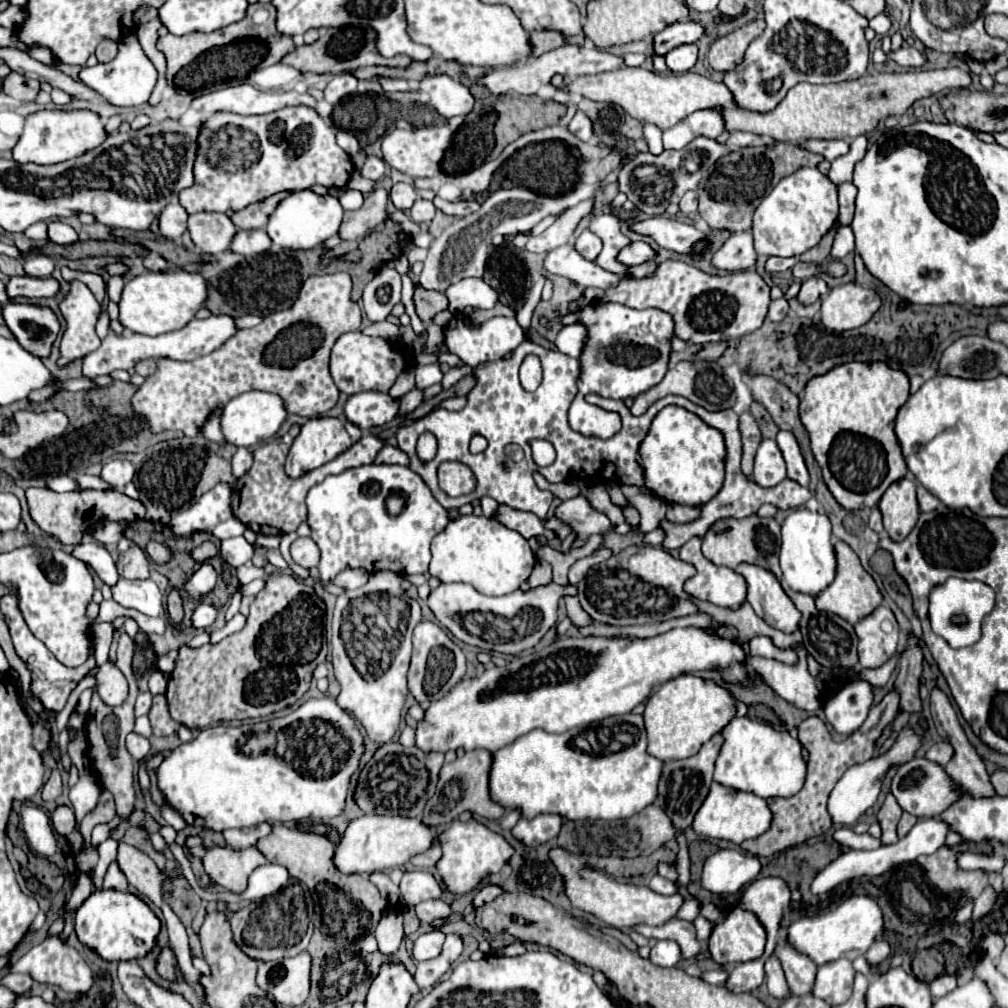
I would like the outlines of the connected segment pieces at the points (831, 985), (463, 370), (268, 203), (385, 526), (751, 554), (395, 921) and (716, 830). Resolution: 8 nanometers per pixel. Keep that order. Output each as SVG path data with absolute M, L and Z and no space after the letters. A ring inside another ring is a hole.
M838 959L834 963L822 965L818 969L812 993L814 997L824 999L828 1005L840 1005L852 995L854 975L856 971L848 959Z
M466 365L466 367L460 367L460 369L450 369L440 383L442 383L444 389L450 389L452 385L456 385L462 377L466 377L466 375L470 375L470 373L472 373L472 369L470 369L468 365Z
M282 191L282 193L276 193L264 201L258 201L254 205L248 205L246 209L242 211L236 211L232 213L232 223L238 227L238 229L264 229L266 223L268 223L268 217L272 215L272 211L276 209L276 205L288 197L292 191Z
M372 463L330 475L308 491L306 505L308 525L312 529L310 537L322 553L318 567L322 581L332 581L348 567L362 567L370 573L384 569L400 575L428 573L430 543L450 521L448 509L432 497L430 489L412 469L402 465ZM390 495L404 499L404 509L396 517L386 511L386 499Z
M750 515L744 519L722 519L716 521L702 539L702 553L714 565L724 565L734 569L744 561L760 565L772 571L778 579L782 579L782 571L778 565L778 551L780 551L780 525L772 517Z
M386 909L374 929L374 937L378 941L378 949L392 957L394 951L400 947L400 941L404 937L402 931L402 913L398 909Z
M712 781L702 807L694 815L692 829L698 835L726 839L732 843L742 843L744 839L754 839L754 837L762 835L770 823L772 823L772 811L768 809L768 805L762 797L758 797L754 793L736 791L736 789L730 789L730 787L724 787L720 783Z

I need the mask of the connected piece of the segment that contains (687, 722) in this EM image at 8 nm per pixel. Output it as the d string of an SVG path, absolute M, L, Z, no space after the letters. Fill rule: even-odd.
M694 675L670 679L646 701L644 727L648 735L648 753L660 761L692 757L698 753L700 745L720 733L734 715L734 697L724 687Z

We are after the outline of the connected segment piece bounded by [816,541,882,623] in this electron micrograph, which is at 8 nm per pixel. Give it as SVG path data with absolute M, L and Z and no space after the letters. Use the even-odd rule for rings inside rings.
M838 541L834 545L834 553L836 553L836 579L832 581L832 585L828 585L824 591L816 595L816 609L840 615L848 623L856 623L860 621L860 617L866 617L868 613L872 613L872 609L876 609L882 603L882 595L874 579L860 565L858 555L846 543Z

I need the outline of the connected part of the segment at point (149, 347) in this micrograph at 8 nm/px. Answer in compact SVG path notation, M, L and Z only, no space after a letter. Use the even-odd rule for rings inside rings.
M210 315L208 319L192 319L188 325L184 325L178 331L170 331L158 337L148 337L148 335L138 335L138 333L124 333L124 335L116 335L110 333L106 339L102 339L102 345L88 353L84 357L84 377L98 377L98 375L108 375L116 369L132 369L132 365L140 359L160 359L160 357L168 357L168 359L178 359L178 361L192 361L196 357L208 355L212 351L216 351L218 347L222 347L230 337L234 337L238 331L236 327L236 319L230 315Z

